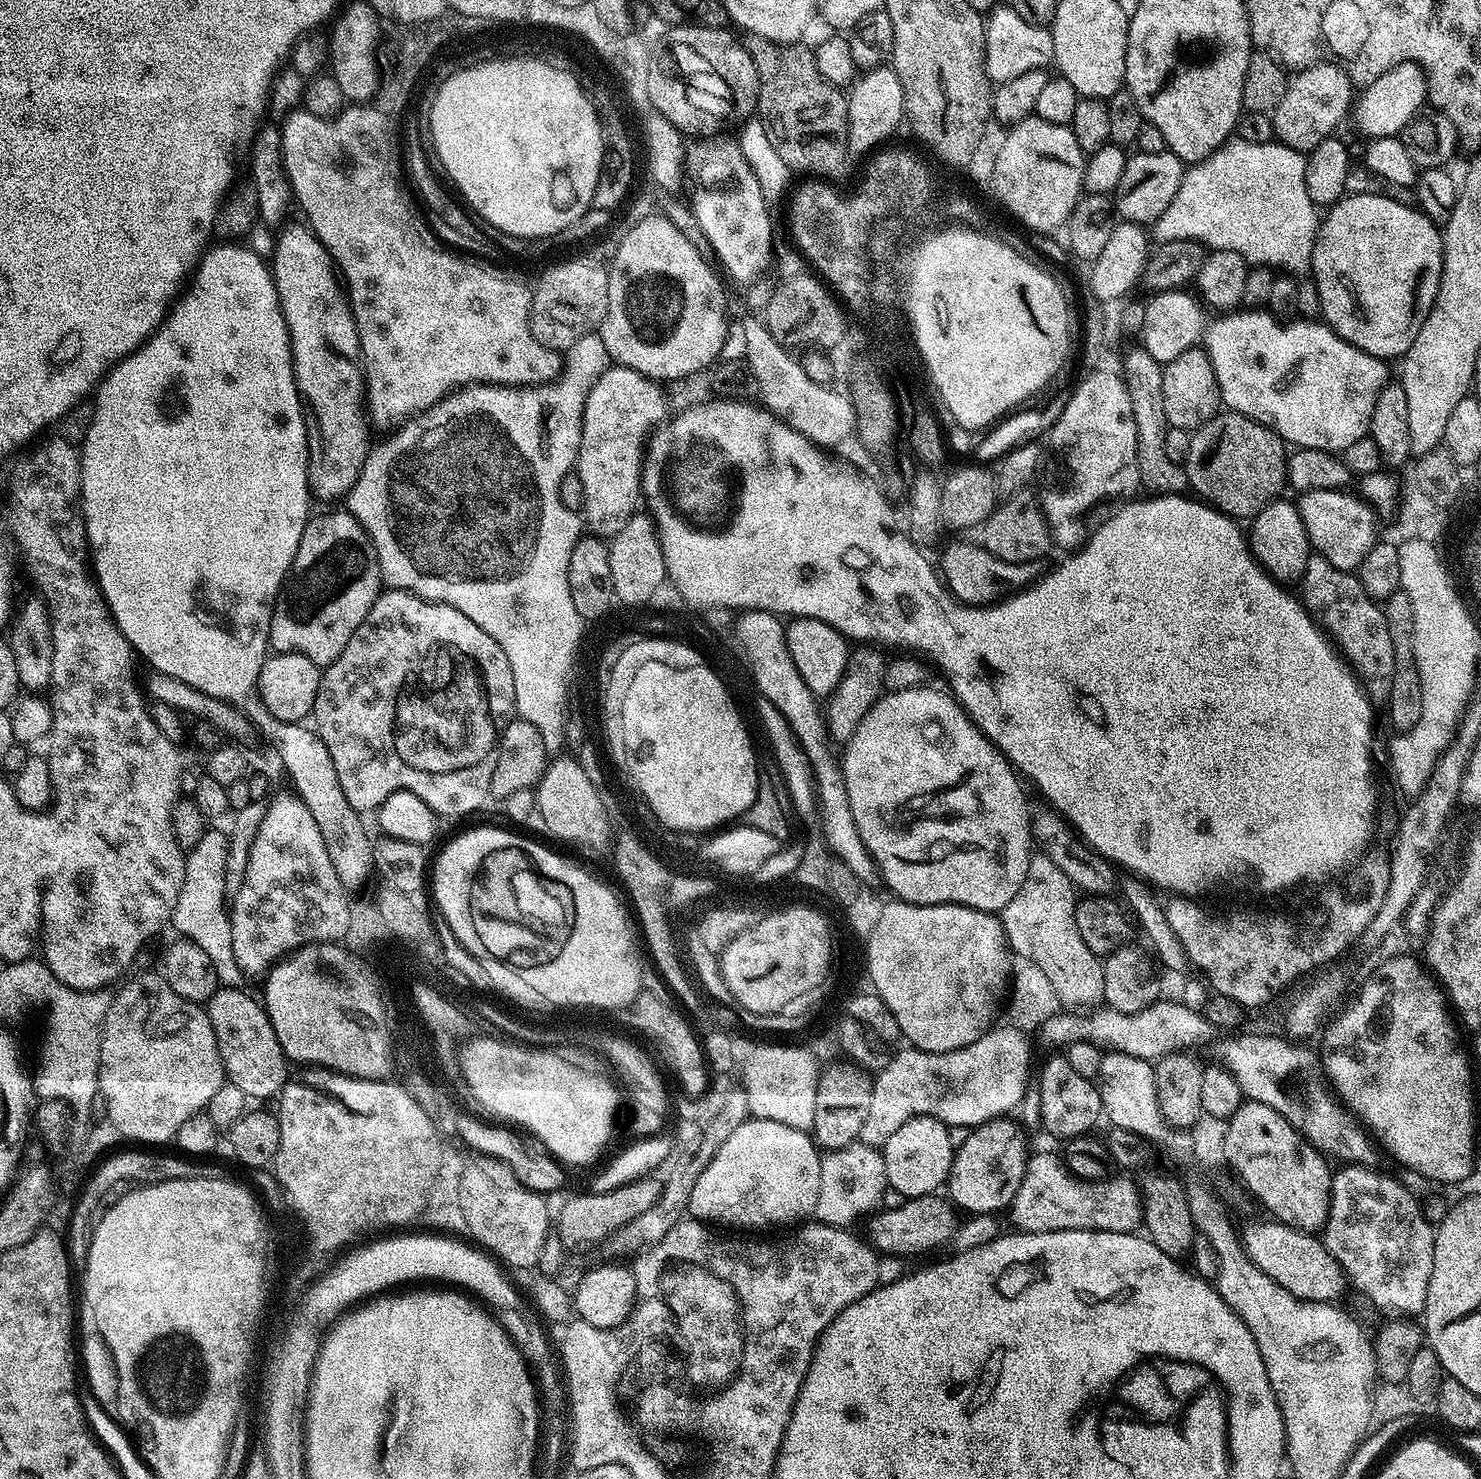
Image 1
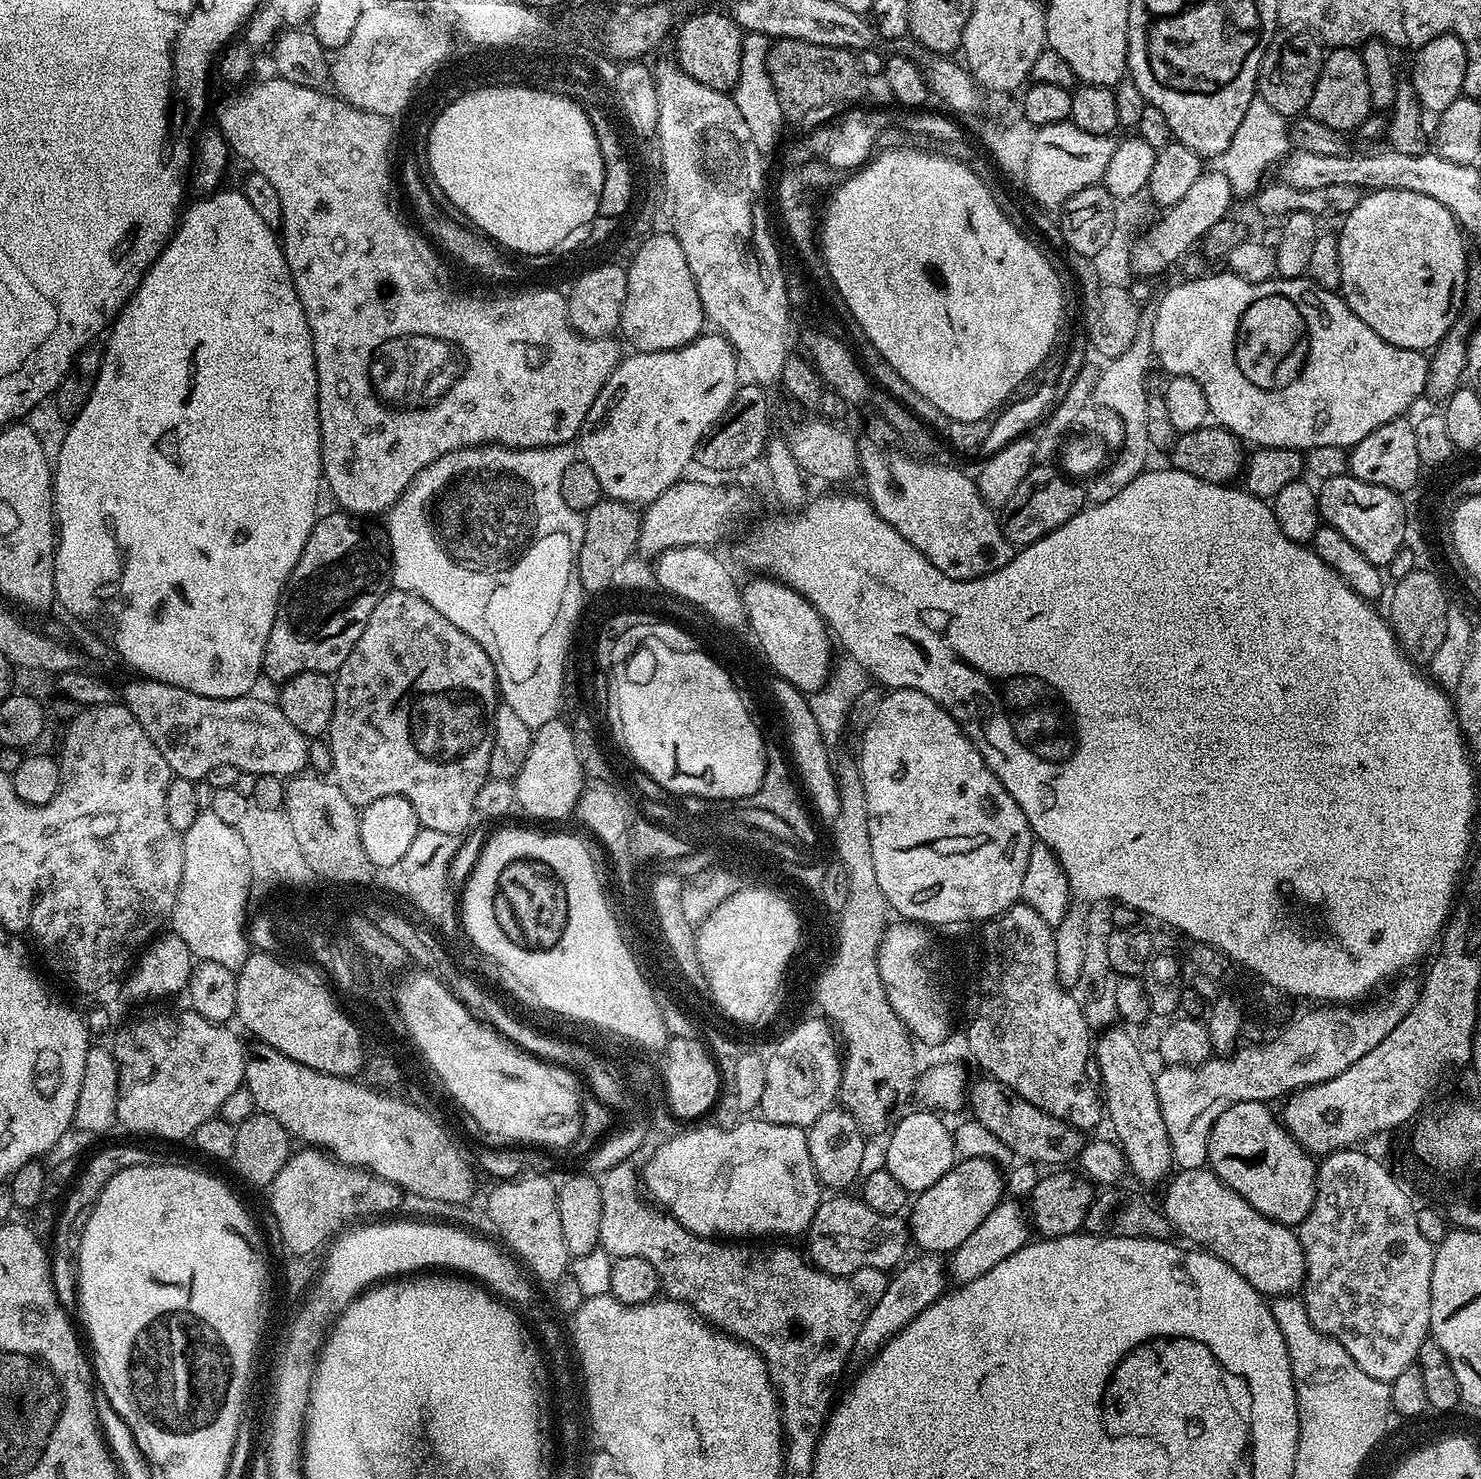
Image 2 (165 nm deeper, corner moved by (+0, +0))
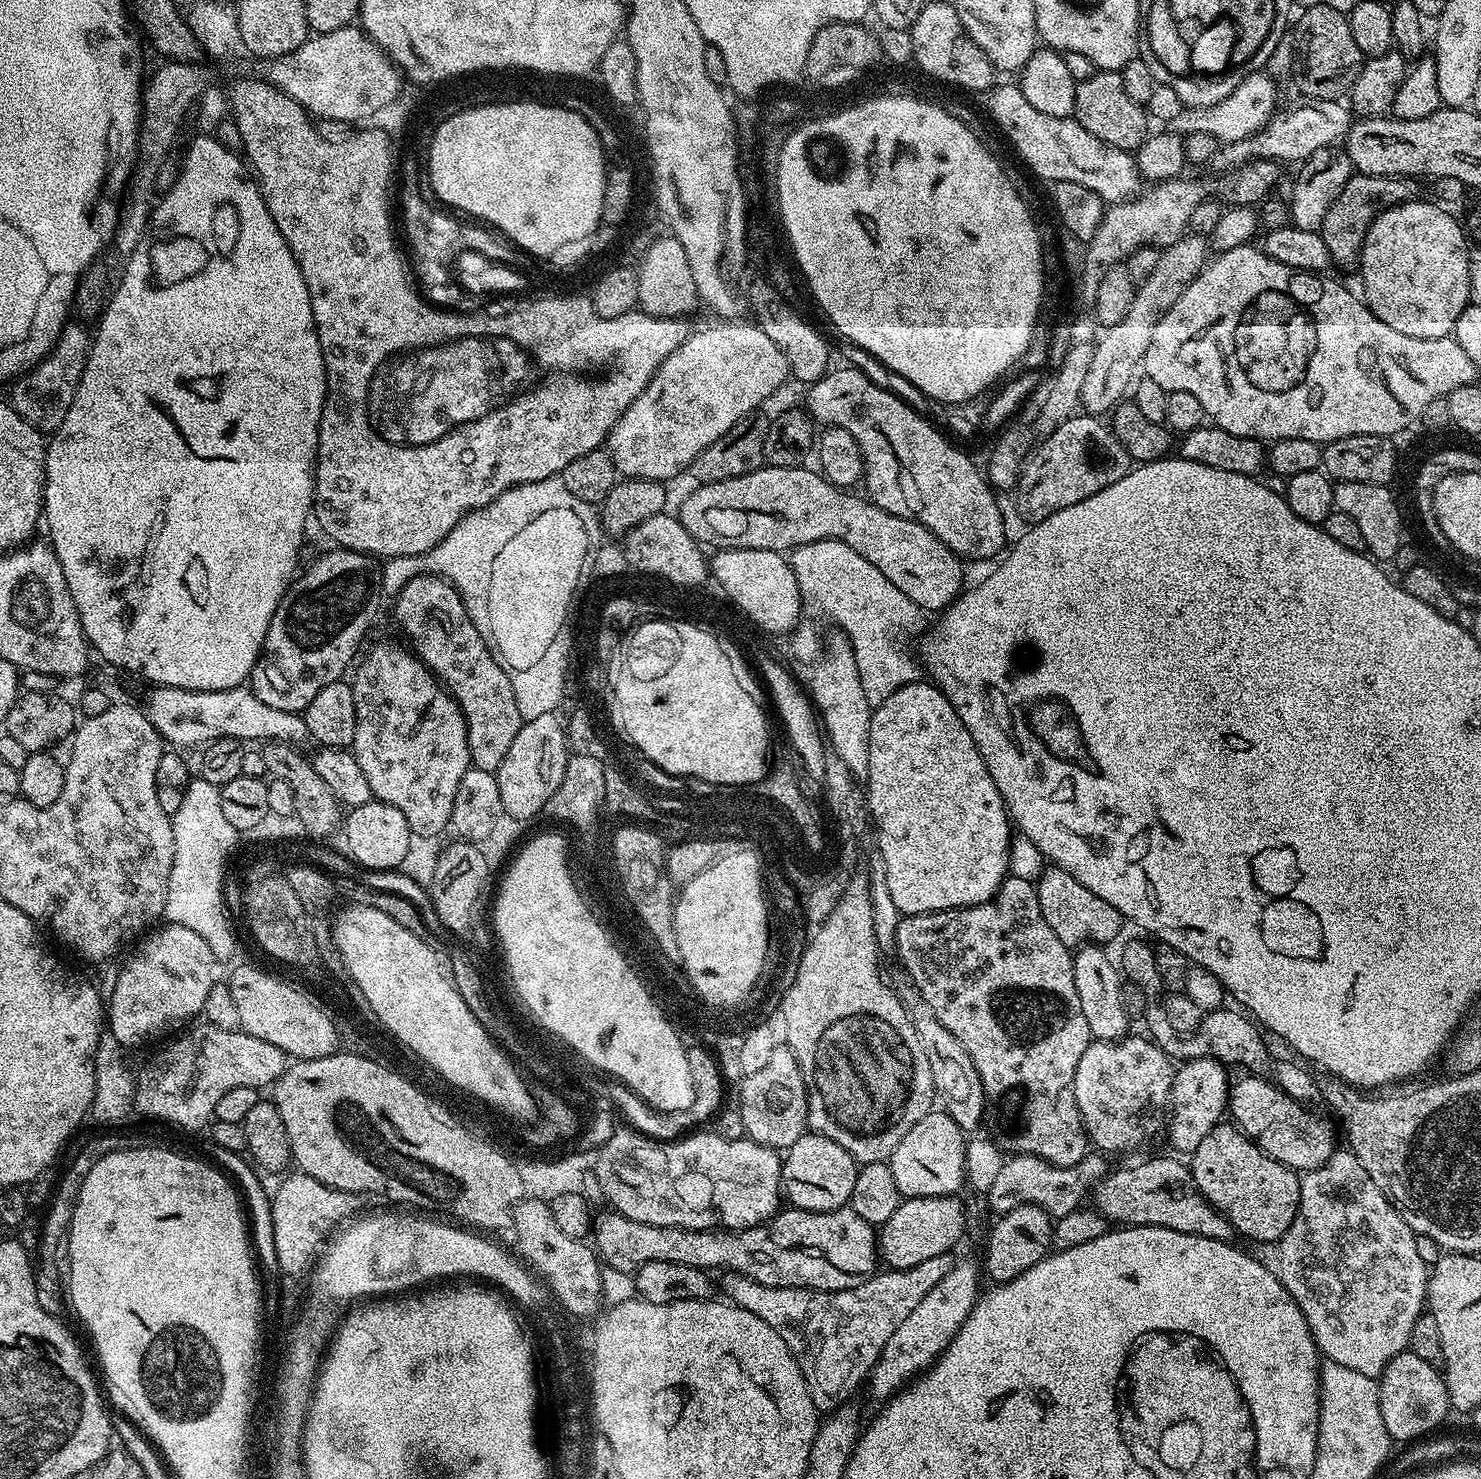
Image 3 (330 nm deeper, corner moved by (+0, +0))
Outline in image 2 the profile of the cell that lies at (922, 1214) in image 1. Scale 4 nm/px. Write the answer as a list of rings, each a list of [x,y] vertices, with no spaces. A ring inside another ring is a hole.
[[[848,1194],[829,1195],[832,1197],[822,1199],[817,1206],[813,1222],[806,1231],[807,1259],[831,1276],[849,1276],[860,1268],[895,1269],[905,1259],[904,1251],[910,1248],[910,1229],[907,1223],[900,1216],[878,1214],[878,1210],[870,1210],[870,1206],[866,1206],[863,1200],[859,1198],[851,1200],[844,1195]]]

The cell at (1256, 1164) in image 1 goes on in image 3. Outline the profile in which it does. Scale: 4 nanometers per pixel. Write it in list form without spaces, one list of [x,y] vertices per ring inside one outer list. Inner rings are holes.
[[[1231,1122],[1214,1125],[1210,1134],[1206,1134],[1202,1142],[1198,1142],[1196,1149],[1190,1153],[1190,1167],[1196,1191],[1205,1196],[1232,1223],[1233,1229],[1239,1235],[1241,1232],[1252,1240],[1261,1240],[1264,1244],[1271,1240],[1272,1243],[1280,1241],[1300,1209],[1300,1176],[1282,1162],[1267,1156]]]

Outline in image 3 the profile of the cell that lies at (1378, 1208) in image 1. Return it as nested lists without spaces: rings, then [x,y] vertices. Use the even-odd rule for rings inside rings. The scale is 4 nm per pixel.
[[[1351,1150],[1333,1152],[1331,1158],[1322,1166],[1300,1176],[1300,1209],[1296,1212],[1294,1222],[1290,1222],[1286,1234],[1278,1241],[1277,1248],[1280,1249],[1276,1252],[1274,1271],[1280,1277],[1282,1286],[1292,1295],[1294,1302],[1302,1310],[1302,1314],[1312,1331],[1312,1337],[1316,1340],[1316,1347],[1320,1349],[1321,1357],[1325,1361],[1338,1366],[1350,1366],[1350,1370],[1358,1370],[1358,1374],[1379,1378],[1384,1373],[1384,1368],[1390,1362],[1390,1358],[1394,1358],[1399,1352],[1408,1348],[1410,1330],[1414,1330],[1414,1322],[1421,1312],[1425,1311],[1428,1299],[1430,1268],[1429,1265],[1422,1262],[1422,1258],[1418,1255],[1416,1238],[1417,1235],[1412,1231],[1411,1226],[1404,1221],[1398,1209],[1385,1198],[1382,1190],[1378,1190],[1378,1186],[1374,1186],[1374,1178],[1370,1178],[1370,1174],[1366,1174],[1362,1162],[1358,1162],[1358,1158]]]

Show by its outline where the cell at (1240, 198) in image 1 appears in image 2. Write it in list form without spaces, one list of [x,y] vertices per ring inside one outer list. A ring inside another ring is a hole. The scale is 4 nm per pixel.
[[[1259,98],[1252,100],[1246,110],[1246,118],[1242,118],[1242,126],[1230,142],[1230,146],[1222,157],[1222,171],[1229,179],[1233,193],[1237,197],[1251,196],[1261,187],[1264,175],[1268,168],[1275,169],[1280,161],[1288,155],[1290,143],[1288,139],[1289,123],[1278,110],[1271,109],[1270,105]]]

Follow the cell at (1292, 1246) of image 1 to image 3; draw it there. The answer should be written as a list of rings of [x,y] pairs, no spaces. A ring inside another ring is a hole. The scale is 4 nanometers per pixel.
[[[1175,1155],[1172,1156],[1156,1156],[1153,1160],[1144,1160],[1141,1164],[1120,1168],[1117,1172],[1109,1171],[1096,1183],[1090,1196],[1096,1211],[1109,1222],[1117,1220],[1115,1223],[1120,1226],[1149,1224],[1166,1230],[1178,1230],[1182,1234],[1198,1234],[1202,1238],[1231,1241],[1234,1236],[1232,1223],[1205,1196],[1196,1191],[1191,1167],[1185,1161],[1183,1164],[1182,1161],[1175,1160],[1180,1159]]]

